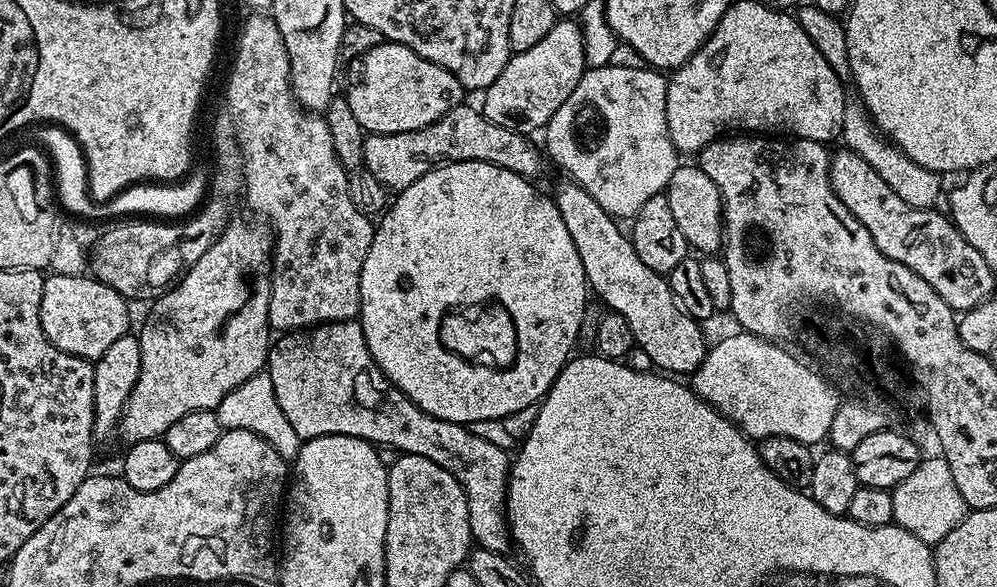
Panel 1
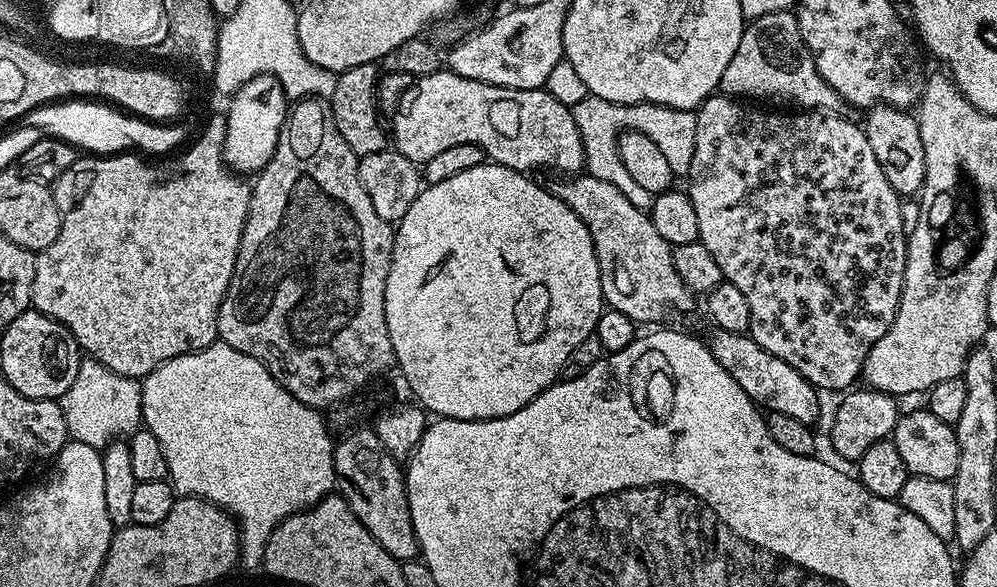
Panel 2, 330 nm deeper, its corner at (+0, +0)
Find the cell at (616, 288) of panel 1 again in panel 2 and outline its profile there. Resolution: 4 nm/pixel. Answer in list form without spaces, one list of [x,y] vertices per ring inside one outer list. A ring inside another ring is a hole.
[[[713,331],[712,337],[707,337],[708,349],[714,354],[718,366],[730,374],[742,386],[742,390],[756,405],[768,412],[790,414],[790,418],[798,418],[798,422],[809,426],[815,425],[820,416],[821,393],[806,379],[790,362],[782,362],[782,358],[774,358],[770,350],[762,350],[751,335],[743,332]]]

